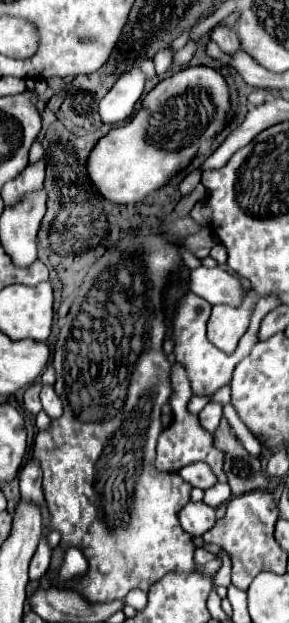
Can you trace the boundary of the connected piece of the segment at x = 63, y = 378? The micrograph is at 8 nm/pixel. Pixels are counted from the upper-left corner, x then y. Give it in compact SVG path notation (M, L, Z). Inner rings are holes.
M136 227L136 229L130 229L126 233L124 239L120 239L120 243L106 251L90 269L88 273L84 275L84 281L78 289L78 295L74 297L72 301L72 307L64 319L64 325L60 329L60 335L56 339L56 345L54 345L54 353L52 353L52 365L54 365L54 371L56 371L56 393L58 397L62 399L64 403L64 413L62 417L50 421L50 429L42 429L38 431L36 439L34 439L34 459L40 461L42 465L42 471L44 471L44 497L46 497L46 505L48 505L48 513L50 513L50 523L48 523L48 529L50 531L58 531L60 533L60 545L54 547L52 551L52 561L50 561L50 569L46 571L46 581L54 587L62 587L60 583L56 583L56 571L60 569L62 565L62 557L66 553L66 549L70 545L76 545L78 549L82 549L84 557L88 559L90 563L90 571L86 571L82 577L78 579L72 579L68 583L64 583L64 589L70 589L78 595L82 595L88 603L104 603L104 601L114 601L114 599L122 599L126 597L126 593L134 587L142 589L142 591L148 591L148 587L152 583L156 583L158 579L162 579L166 573L170 571L190 571L194 569L194 541L192 537L180 527L180 521L178 521L178 513L184 509L184 505L188 505L190 501L190 493L192 493L192 487L182 481L182 477L178 473L158 473L156 467L154 467L154 447L156 447L156 441L164 429L162 425L162 407L166 403L170 403L170 361L162 349L162 343L168 335L168 325L166 325L166 311L164 311L164 299L162 299L162 293L166 289L166 285L170 283L172 275L178 275L180 269L184 267L182 263L182 245L176 241L176 239L168 239L166 235L162 235L158 229L154 227Z

